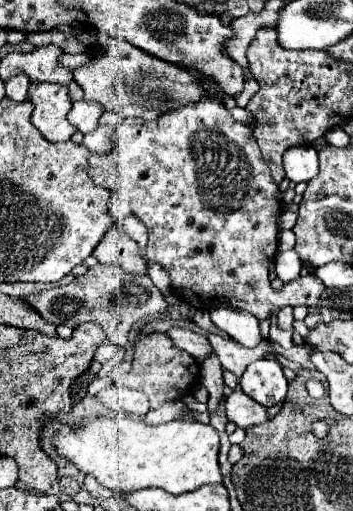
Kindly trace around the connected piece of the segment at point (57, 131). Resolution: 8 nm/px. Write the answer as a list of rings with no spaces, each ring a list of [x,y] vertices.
[[[32,83],[28,97],[34,103],[32,123],[38,131],[52,143],[68,141],[76,131],[66,119],[72,107],[68,87],[60,83]]]

